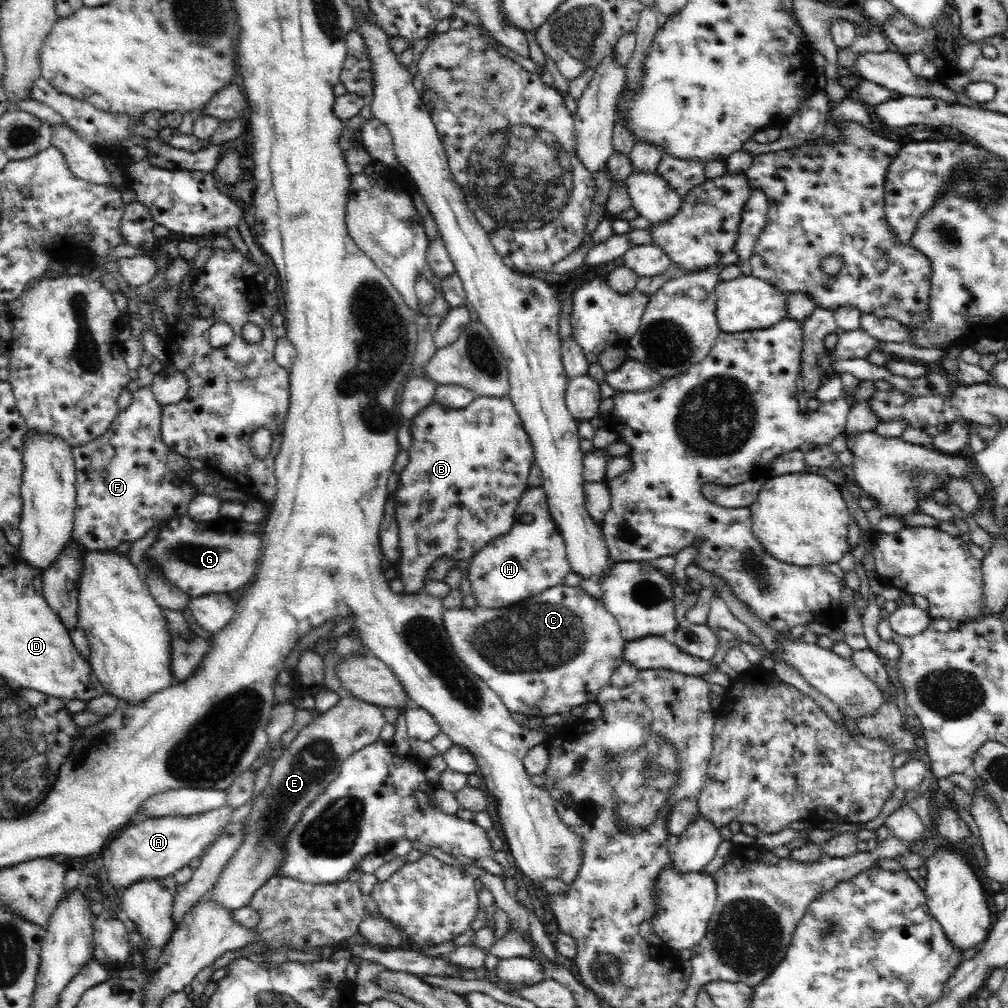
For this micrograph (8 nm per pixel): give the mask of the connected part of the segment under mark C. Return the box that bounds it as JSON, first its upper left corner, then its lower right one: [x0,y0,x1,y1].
[442,582,625,718]

